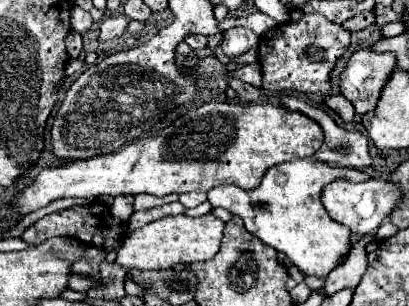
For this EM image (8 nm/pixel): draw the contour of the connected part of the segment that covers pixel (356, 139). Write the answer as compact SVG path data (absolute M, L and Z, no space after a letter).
M281 95L275 101L279 105L283 105L285 109L299 111L319 123L325 139L323 139L323 145L319 147L319 151L315 153L315 159L319 159L327 165L341 165L341 167L355 167L355 169L371 165L369 141L359 131L341 129L323 109L313 107L297 97Z

